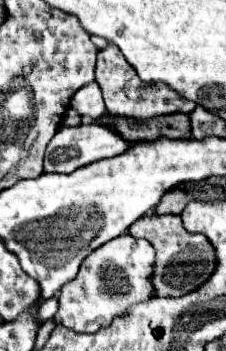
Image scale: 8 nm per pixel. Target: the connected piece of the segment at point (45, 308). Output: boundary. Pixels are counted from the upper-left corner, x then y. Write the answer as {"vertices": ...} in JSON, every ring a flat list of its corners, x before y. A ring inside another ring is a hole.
{"vertices":[[49,298,49,300,41,302,37,316,39,316,41,322,45,322,45,320,51,320,55,316,55,310,57,310,57,298]]}

